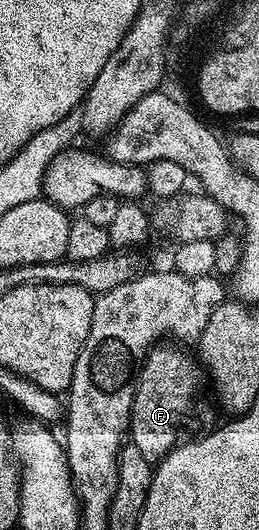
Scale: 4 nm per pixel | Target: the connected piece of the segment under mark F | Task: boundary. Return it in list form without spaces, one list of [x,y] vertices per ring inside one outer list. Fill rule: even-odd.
[[[157,345],[145,357],[141,369],[137,373],[136,383],[133,388],[133,404],[131,405],[131,417],[129,418],[128,438],[132,446],[147,457],[151,464],[158,464],[161,458],[171,453],[190,434],[189,422],[193,419],[193,398],[197,395],[197,378],[202,378],[203,371],[198,360],[192,354],[180,351],[177,345]]]

